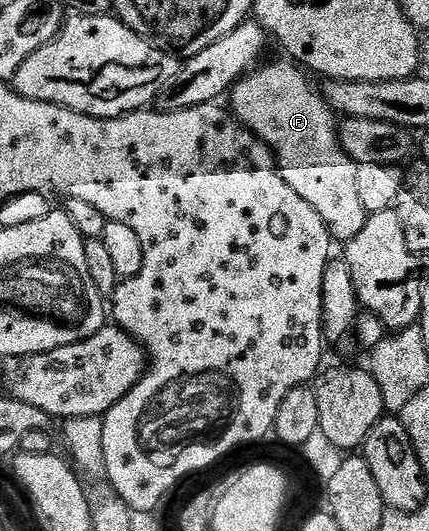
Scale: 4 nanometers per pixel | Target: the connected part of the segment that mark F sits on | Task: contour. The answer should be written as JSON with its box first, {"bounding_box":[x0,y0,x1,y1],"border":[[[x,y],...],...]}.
{"bounding_box":[228,61,368,245],"border":[[[266,61],[255,67],[250,74],[243,75],[229,92],[228,107],[239,123],[243,123],[260,142],[274,152],[276,166],[284,181],[288,181],[288,185],[292,185],[292,189],[296,189],[296,193],[300,193],[300,197],[304,197],[304,201],[308,201],[308,205],[320,213],[324,225],[330,231],[331,240],[338,242],[339,239],[339,244],[345,245],[352,241],[352,237],[356,237],[356,233],[360,233],[360,229],[364,229],[368,214],[360,201],[360,192],[356,190],[358,164],[353,163],[344,153],[338,140],[339,120],[336,112],[326,102],[326,96],[316,83],[314,87],[315,80],[299,64],[285,62]]]}

